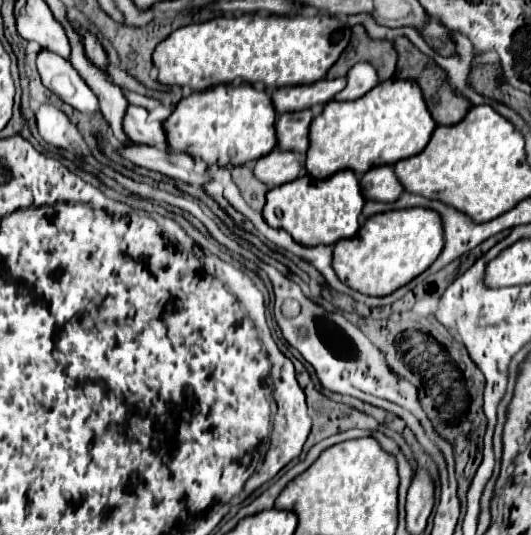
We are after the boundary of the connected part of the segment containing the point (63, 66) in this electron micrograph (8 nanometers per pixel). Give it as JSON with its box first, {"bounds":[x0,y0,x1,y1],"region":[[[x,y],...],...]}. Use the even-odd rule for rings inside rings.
{"bounds":[37,50,99,114],"region":[[[41,50],[37,56],[37,68],[43,84],[63,102],[85,114],[99,112],[97,96],[93,94],[93,90],[89,90],[87,82],[77,74],[69,60],[61,58],[59,54]]]}

